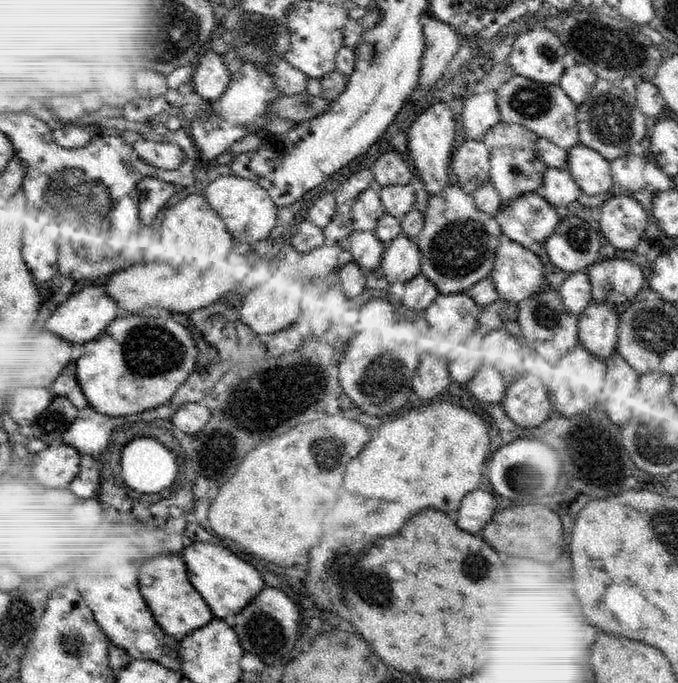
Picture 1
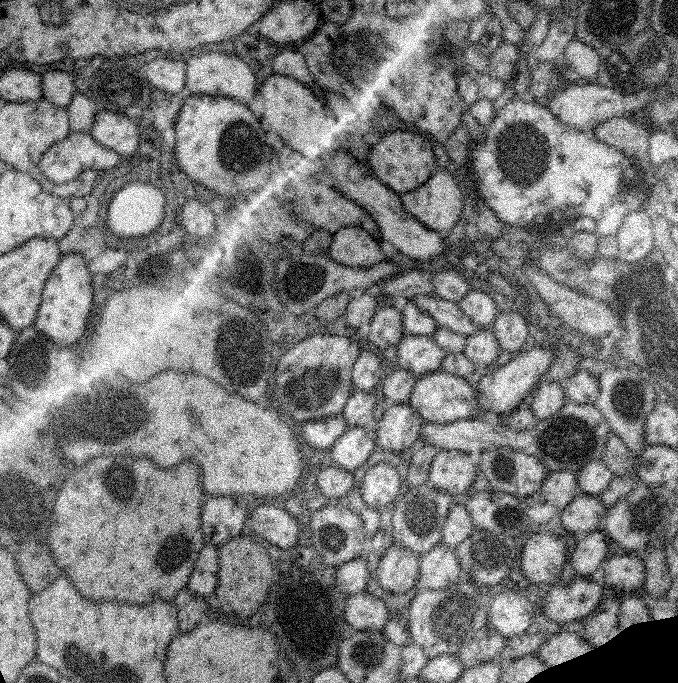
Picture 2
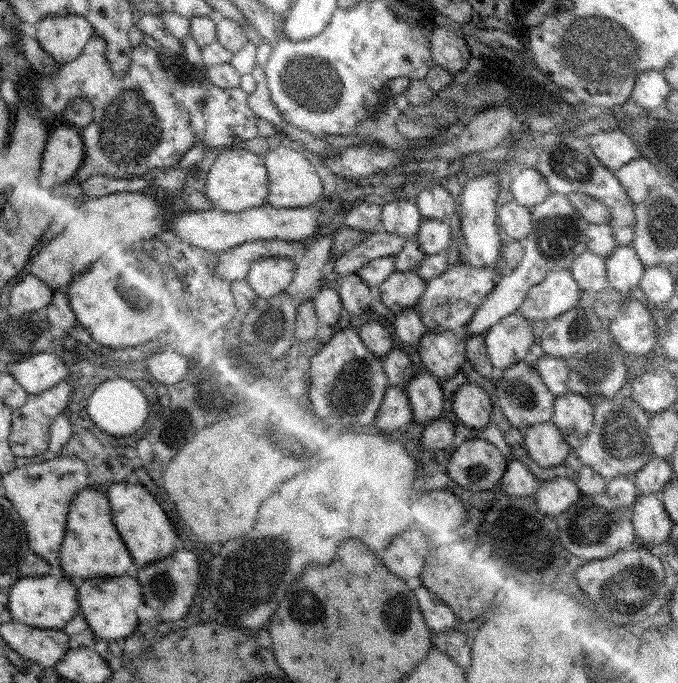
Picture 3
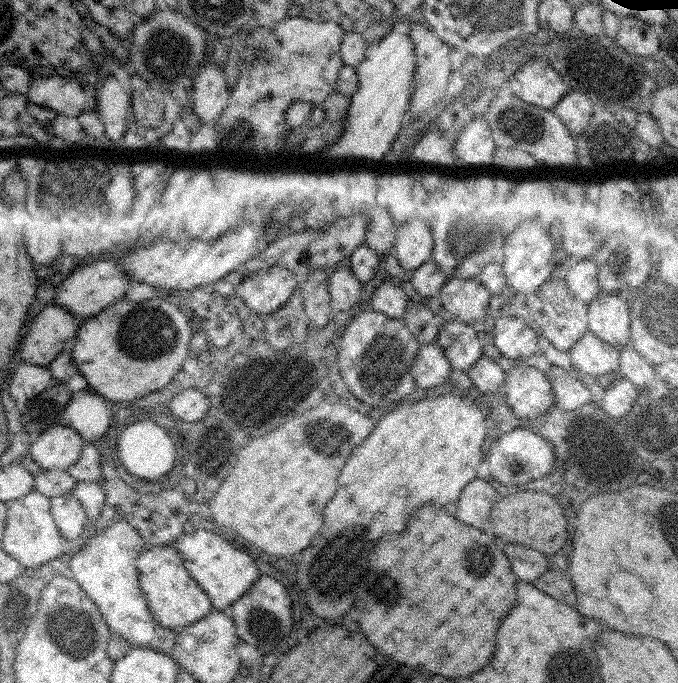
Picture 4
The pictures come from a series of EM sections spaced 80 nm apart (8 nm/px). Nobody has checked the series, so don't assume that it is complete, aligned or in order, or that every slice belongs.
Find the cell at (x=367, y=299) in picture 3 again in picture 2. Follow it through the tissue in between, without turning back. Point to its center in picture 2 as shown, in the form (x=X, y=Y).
(x=386, y=331)

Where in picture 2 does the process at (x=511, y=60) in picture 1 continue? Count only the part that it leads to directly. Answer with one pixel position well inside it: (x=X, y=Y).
(x=664, y=426)

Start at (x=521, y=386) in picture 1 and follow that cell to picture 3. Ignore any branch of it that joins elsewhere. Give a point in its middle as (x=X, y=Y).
(x=474, y=465)

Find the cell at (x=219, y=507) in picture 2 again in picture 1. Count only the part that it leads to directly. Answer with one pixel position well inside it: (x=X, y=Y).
(x=479, y=509)

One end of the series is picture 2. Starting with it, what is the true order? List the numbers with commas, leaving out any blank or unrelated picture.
2, 3, 4, 1

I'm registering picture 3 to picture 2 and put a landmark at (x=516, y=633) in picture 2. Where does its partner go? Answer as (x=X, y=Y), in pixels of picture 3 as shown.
(x=668, y=402)

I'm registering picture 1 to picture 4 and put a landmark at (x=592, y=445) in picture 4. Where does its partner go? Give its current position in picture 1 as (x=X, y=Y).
(x=592, y=459)

